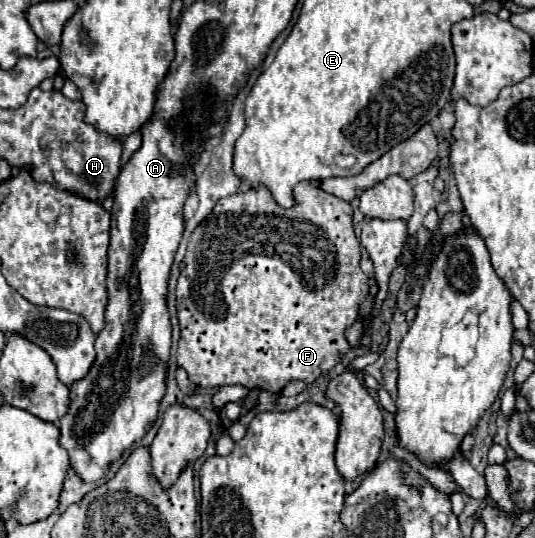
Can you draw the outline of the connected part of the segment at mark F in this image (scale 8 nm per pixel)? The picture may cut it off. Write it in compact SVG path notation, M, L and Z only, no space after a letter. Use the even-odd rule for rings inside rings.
M312 182L296 184L292 208L278 206L266 186L256 186L246 192L236 192L232 196L226 196L224 200L216 204L212 214L204 222L200 222L198 228L192 232L184 264L186 266L176 286L176 306L178 306L178 320L180 320L180 332L182 332L178 342L178 366L184 368L188 372L188 378L202 388L242 384L246 388L262 388L270 392L280 392L292 380L302 380L306 384L312 384L320 374L328 372L334 364L338 364L340 358L350 350L348 342L344 340L344 330L356 322L358 304L360 300L368 296L368 290L370 290L368 278L360 268L360 242L352 228L352 206L320 190Z

